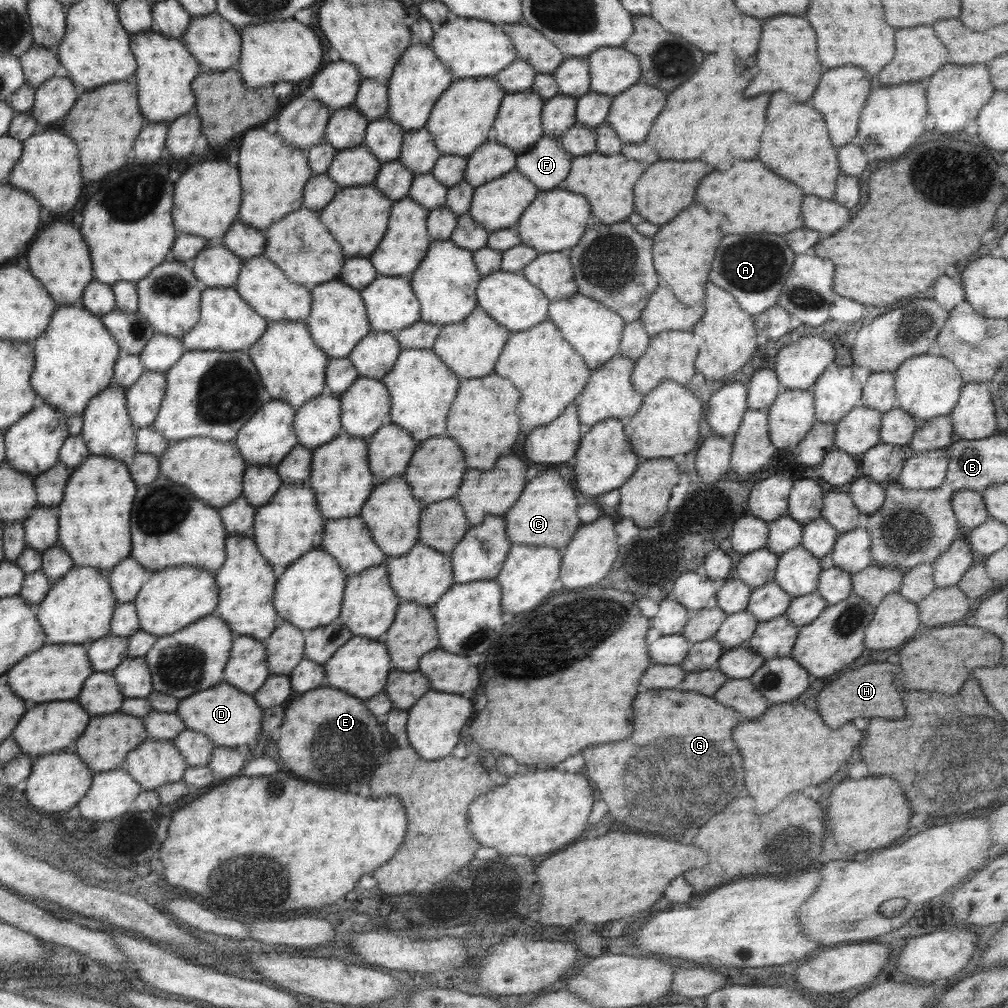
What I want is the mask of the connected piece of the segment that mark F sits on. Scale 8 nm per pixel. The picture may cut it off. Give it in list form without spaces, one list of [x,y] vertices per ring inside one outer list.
[[[542,136],[530,150],[517,155],[515,169],[540,190],[551,191],[552,188],[558,188],[559,184],[568,176],[573,157],[560,146],[560,141],[557,138]]]

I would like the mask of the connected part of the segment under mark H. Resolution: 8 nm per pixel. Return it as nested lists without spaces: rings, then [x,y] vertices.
[[[880,662],[880,664],[868,664],[858,670],[846,672],[840,678],[836,678],[832,684],[828,684],[818,694],[818,712],[824,718],[824,722],[830,728],[838,728],[858,716],[864,718],[888,718],[888,720],[902,720],[906,716],[904,704],[898,696],[898,690],[894,688],[894,676],[900,672],[898,664]]]

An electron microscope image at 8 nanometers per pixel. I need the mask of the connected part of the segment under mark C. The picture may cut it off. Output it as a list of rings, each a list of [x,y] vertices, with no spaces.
[[[548,470],[544,474],[538,474],[534,480],[530,480],[524,492],[520,494],[518,502],[502,515],[506,523],[506,536],[514,545],[550,547],[562,552],[582,525],[577,513],[578,509],[574,488],[562,478],[558,470]]]

